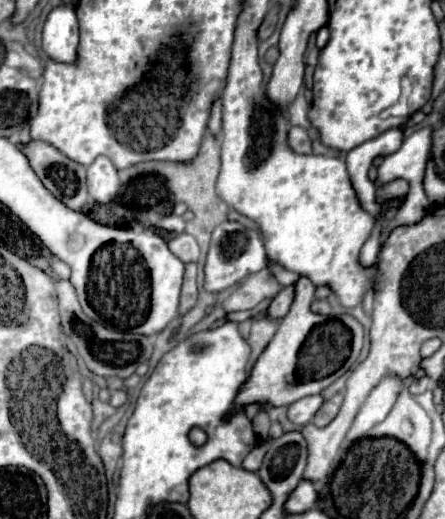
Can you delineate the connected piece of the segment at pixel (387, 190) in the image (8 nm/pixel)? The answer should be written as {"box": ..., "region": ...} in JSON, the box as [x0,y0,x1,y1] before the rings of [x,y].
{"box":[377,179,409,203],"region":[[[397,179],[397,181],[391,181],[391,183],[383,185],[381,189],[377,189],[377,199],[379,199],[379,203],[383,203],[389,197],[407,195],[407,191],[409,191],[409,183],[403,179]]]}

